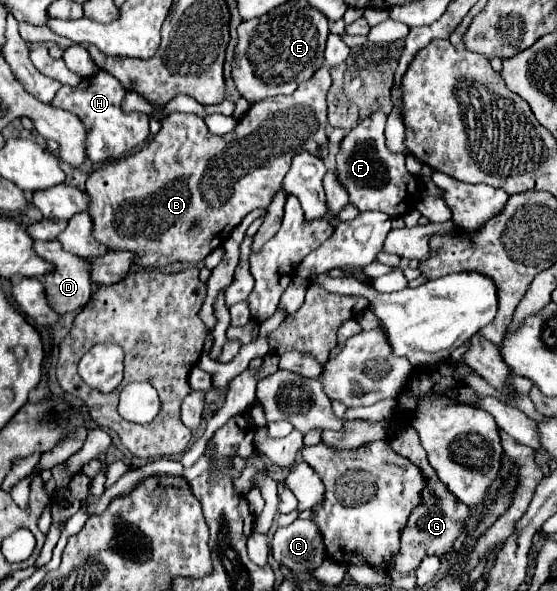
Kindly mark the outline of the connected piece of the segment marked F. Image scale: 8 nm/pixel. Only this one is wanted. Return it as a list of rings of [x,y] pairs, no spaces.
[[[375,111],[367,119],[359,121],[355,129],[351,129],[337,153],[337,167],[335,175],[337,181],[347,189],[349,203],[355,205],[361,213],[363,211],[383,211],[391,217],[399,217],[399,203],[407,203],[415,199],[417,193],[417,179],[413,179],[413,187],[409,179],[413,177],[405,169],[405,153],[393,153],[385,145],[385,121],[387,115],[383,111]]]

